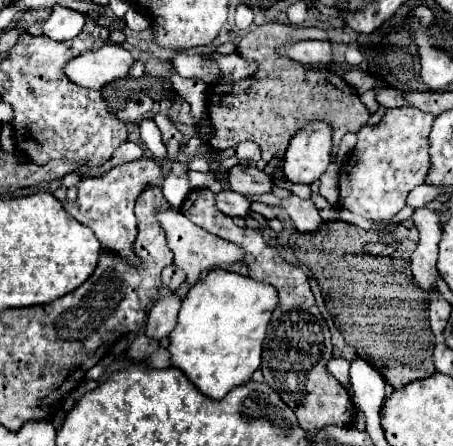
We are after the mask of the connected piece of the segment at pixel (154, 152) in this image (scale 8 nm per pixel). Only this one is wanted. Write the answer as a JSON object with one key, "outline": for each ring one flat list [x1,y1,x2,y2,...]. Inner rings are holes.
{"outline":[[143,120,139,124,139,130,141,130,141,140,149,148,151,156,155,160,167,160,167,150,165,150,165,144,161,140,161,132,159,132,157,124,153,120]]}

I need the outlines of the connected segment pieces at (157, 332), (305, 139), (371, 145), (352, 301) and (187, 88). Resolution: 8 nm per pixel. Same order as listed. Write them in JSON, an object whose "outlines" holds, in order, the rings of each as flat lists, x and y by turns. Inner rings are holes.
{"outlines":[[[175,294,163,296,159,298,147,316,147,328,145,334,159,340,163,336,169,336,169,332,175,328,177,324,177,312,181,306,181,298,177,298]],[[311,122,299,130,289,150,283,156,281,172,289,182,311,184,331,162,331,126,325,122]],[[415,106,387,110,379,124,363,126,357,132,357,146,347,162,347,176,339,176,339,202,343,208,383,220,395,216,403,206,407,194,423,184,429,172,429,132,433,118]],[[323,222,317,232,293,232,289,238,295,258,307,266,317,280,325,306,339,332,355,346,359,358,367,360,373,368,379,368,383,378,395,390,413,380,435,374,435,336,429,328,427,308,415,308,415,304,428,305,429,295,418,286,409,284,415,282,409,258,415,252,417,238,419,232,415,228,403,226,401,240,387,240,387,236,361,230,347,222],[387,244,397,246,389,256,383,254,383,246]],[[175,70,169,72,171,74,171,84,173,90,177,94,181,94,189,106,191,106,191,114,195,118,203,118,203,110,205,110,205,100,207,100,207,84,197,80,197,78,181,78]]]}

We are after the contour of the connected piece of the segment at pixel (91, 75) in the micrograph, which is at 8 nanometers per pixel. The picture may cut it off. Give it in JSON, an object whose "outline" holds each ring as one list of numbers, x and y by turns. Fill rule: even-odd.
{"outline":[[103,44,83,56,75,56,75,60,69,60,63,72,67,72,71,82,83,88,101,90,111,80,127,78,133,62,133,56,119,44]]}

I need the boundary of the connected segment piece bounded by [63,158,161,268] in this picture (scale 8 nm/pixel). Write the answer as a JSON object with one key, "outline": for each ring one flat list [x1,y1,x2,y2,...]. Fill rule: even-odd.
{"outline":[[139,158,121,166,115,166,101,178,83,178,79,182,77,200,65,200,63,208,81,224,89,226,97,240,101,242,103,252,111,252,129,262,129,266,137,268,139,256,135,256,135,236,137,226,133,226,133,206,139,194,147,188,147,184,155,184,161,178,161,166,151,158]]}

